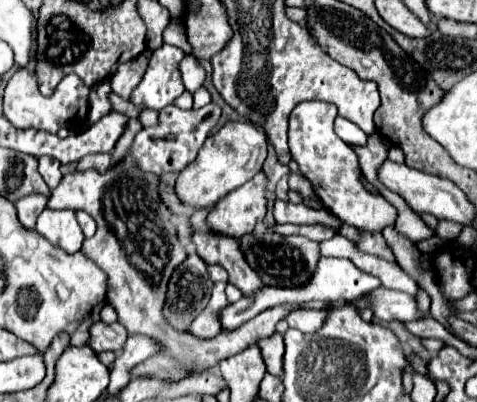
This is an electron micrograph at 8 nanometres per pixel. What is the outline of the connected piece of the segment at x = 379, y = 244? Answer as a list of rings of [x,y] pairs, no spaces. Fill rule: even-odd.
[[[363,230],[361,242],[355,242],[355,246],[357,246],[361,252],[377,254],[377,256],[381,256],[381,258],[385,258],[385,260],[395,262],[395,256],[393,256],[391,248],[387,246],[387,242],[385,242],[385,238],[383,238],[381,232],[367,232],[367,230]]]

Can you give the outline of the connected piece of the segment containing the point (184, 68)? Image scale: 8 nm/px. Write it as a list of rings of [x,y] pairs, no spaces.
[[[185,54],[185,58],[181,60],[179,68],[181,68],[181,74],[183,74],[183,84],[185,84],[185,88],[189,92],[195,92],[199,86],[203,86],[205,70],[191,54]]]

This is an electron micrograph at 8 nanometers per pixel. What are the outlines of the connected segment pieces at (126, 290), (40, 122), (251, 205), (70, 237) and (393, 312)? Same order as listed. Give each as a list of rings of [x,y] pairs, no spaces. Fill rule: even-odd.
[[[129,156],[121,164],[109,168],[107,174],[97,174],[95,170],[65,174],[61,178],[59,186],[51,192],[51,200],[49,200],[47,206],[50,209],[79,208],[79,210],[85,210],[87,214],[93,216],[93,220],[97,222],[97,232],[95,232],[95,236],[85,240],[85,246],[81,248],[81,252],[83,252],[85,258],[93,260],[107,274],[107,302],[115,308],[115,312],[119,316],[119,322],[127,328],[129,334],[145,334],[151,340],[155,340],[157,344],[161,344],[163,350],[169,352],[169,356],[181,368],[185,368],[189,372],[189,376],[191,374],[209,372],[223,358],[239,354],[247,346],[253,346],[259,340],[271,336],[275,332],[275,324],[279,320],[283,320],[291,308],[295,308],[295,306],[289,306],[289,304],[269,308],[269,310],[261,312],[259,316],[251,318],[247,324],[243,324],[243,326],[239,326],[239,328],[235,328],[231,332],[221,332],[221,334],[217,334],[215,338],[209,338],[209,340],[203,340],[203,338],[197,340],[195,336],[183,334],[183,332],[175,332],[167,324],[167,320],[163,318],[161,306],[163,306],[163,300],[165,300],[167,280],[171,278],[173,268],[179,266],[185,260],[185,250],[175,238],[175,226],[169,222],[169,210],[159,200],[159,178],[147,176],[147,172],[139,172],[131,164]]]
[[[19,68],[11,80],[5,86],[3,94],[3,114],[5,118],[15,126],[15,128],[35,128],[43,132],[55,134],[59,128],[69,128],[69,130],[79,130],[85,126],[87,120],[87,98],[89,98],[89,88],[79,80],[79,76],[69,74],[65,76],[55,92],[51,96],[43,96],[37,88],[37,82],[33,84],[33,72],[27,72],[25,68]]]
[[[261,170],[251,182],[243,184],[243,188],[237,188],[235,194],[225,196],[219,200],[219,204],[215,204],[207,216],[207,226],[215,228],[215,232],[227,232],[235,238],[251,232],[267,214],[265,184],[267,174]]]
[[[45,208],[37,218],[37,228],[53,246],[63,248],[67,254],[79,252],[83,244],[83,232],[75,220],[73,210],[49,210]]]
[[[379,286],[371,292],[367,292],[365,300],[371,306],[373,316],[379,320],[409,322],[409,320],[421,318],[415,298],[411,298],[403,292],[397,292],[397,290],[387,290],[387,288]]]

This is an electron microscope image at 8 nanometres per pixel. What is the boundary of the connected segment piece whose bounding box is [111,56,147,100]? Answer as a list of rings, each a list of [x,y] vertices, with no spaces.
[[[137,56],[135,60],[129,60],[127,64],[121,64],[117,68],[115,76],[111,78],[111,90],[117,96],[121,96],[123,100],[129,100],[133,88],[139,84],[145,68],[147,68],[147,60],[143,56]]]

